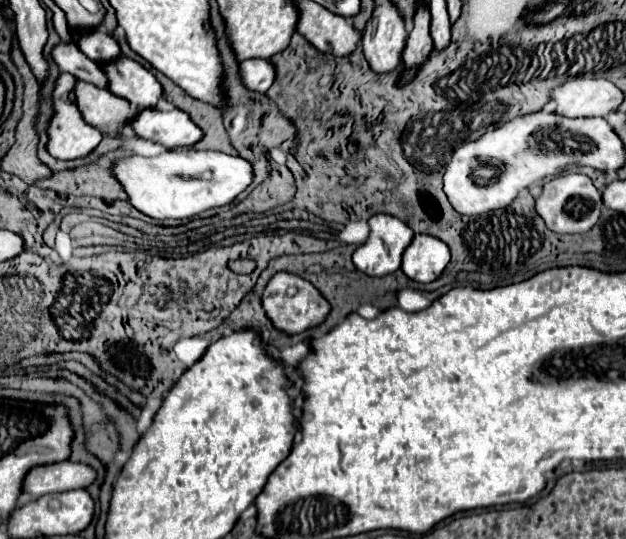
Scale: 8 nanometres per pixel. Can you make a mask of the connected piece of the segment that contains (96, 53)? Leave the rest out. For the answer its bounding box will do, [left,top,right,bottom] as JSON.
[74,30,122,64]

